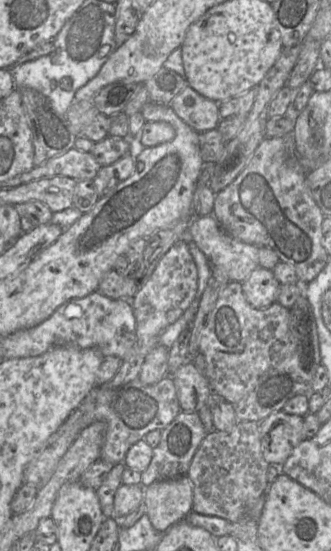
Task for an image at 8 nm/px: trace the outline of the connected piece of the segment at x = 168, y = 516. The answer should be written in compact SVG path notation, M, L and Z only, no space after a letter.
M187 475L156 481L144 487L143 502L152 526L164 534L192 511L193 484Z

